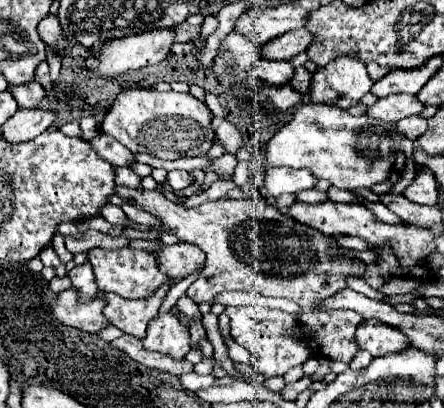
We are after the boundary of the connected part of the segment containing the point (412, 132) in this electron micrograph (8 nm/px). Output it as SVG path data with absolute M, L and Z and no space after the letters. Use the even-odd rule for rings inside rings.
M409 116L409 118L405 118L405 120L399 120L399 122L395 124L395 128L397 128L397 132L405 132L407 138L415 140L417 136L425 134L427 118L423 118L423 116Z

